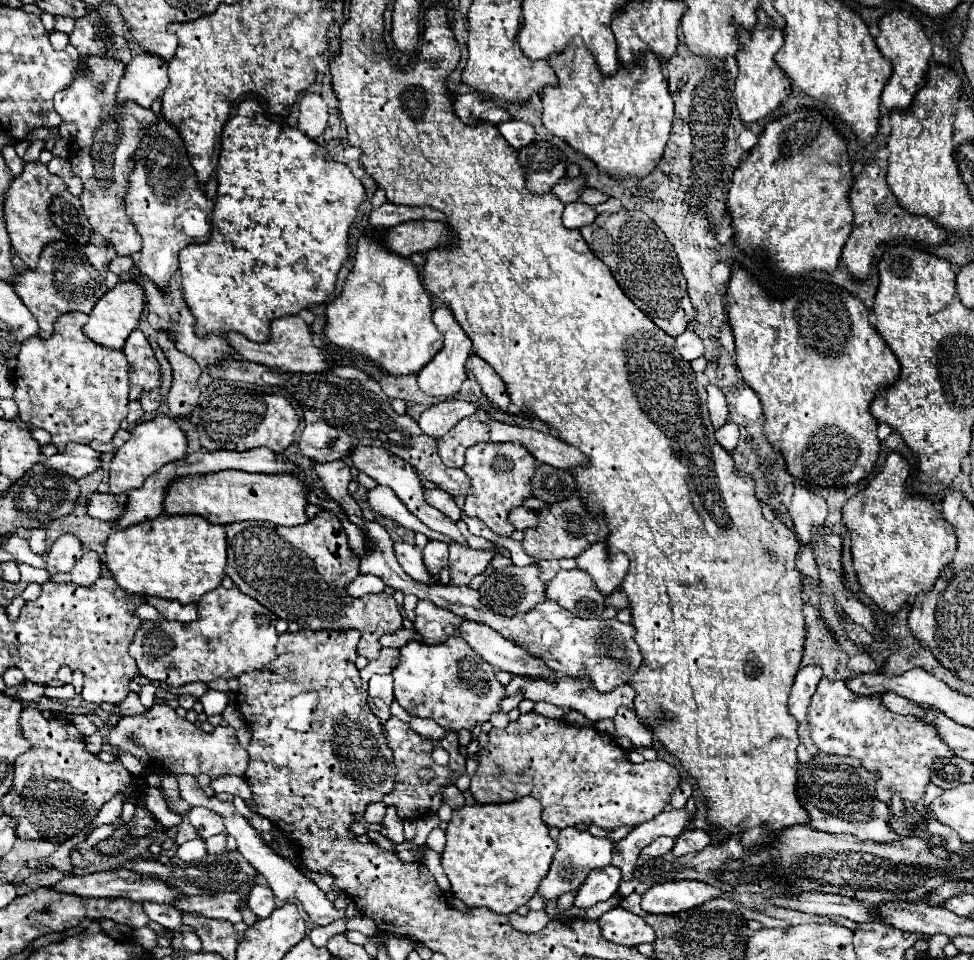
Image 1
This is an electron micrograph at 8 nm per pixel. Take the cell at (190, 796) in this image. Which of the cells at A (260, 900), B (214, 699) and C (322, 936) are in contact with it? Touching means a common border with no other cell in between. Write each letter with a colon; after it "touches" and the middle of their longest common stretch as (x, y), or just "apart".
A: touches (272, 890)
B: apart
C: touches (333, 923)

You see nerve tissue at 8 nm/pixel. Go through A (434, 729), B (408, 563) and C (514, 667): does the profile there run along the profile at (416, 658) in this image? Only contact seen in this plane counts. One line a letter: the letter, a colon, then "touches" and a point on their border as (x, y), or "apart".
A: touches (430, 718)
B: apart
C: touches (475, 651)

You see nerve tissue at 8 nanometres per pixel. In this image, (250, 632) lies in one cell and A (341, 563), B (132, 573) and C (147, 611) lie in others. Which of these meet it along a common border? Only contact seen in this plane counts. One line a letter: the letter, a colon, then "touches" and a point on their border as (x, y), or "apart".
A: touches (256, 600)
B: touches (208, 591)
C: touches (152, 620)

